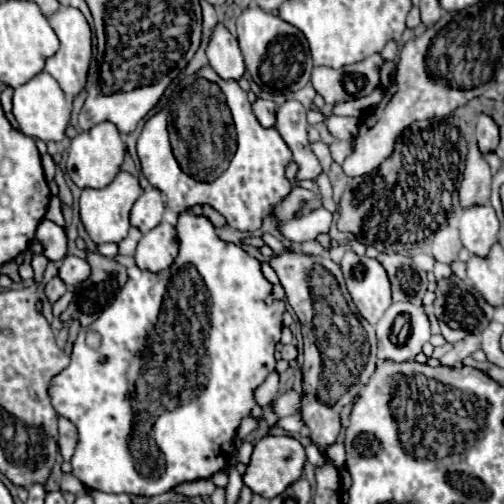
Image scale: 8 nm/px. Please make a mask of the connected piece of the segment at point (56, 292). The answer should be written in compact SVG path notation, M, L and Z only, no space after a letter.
M54 277L54 279L46 285L46 295L48 295L50 303L56 303L64 293L66 293L66 285L64 285L64 281L62 281L60 277Z

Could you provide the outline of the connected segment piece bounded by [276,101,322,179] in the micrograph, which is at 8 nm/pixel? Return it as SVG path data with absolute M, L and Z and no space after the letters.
M284 101L282 105L278 105L276 129L284 137L284 141L288 141L288 147L292 149L294 159L300 165L298 179L316 179L322 169L308 143L306 107L298 101Z

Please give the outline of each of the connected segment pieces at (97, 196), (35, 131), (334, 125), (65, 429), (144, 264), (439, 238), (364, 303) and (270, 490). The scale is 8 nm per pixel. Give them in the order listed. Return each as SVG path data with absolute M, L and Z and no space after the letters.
M120 171L116 175L116 179L106 185L104 189L84 189L80 195L80 219L82 225L86 229L86 233L90 235L90 239L100 245L100 243L120 243L130 229L130 209L136 203L136 199L140 197L142 187L138 183L138 177L126 171Z
M46 71L38 73L36 77L32 77L28 83L20 85L14 91L14 117L20 125L20 131L34 139L42 139L46 143L62 141L64 129L70 121L70 113L72 113L72 99L60 89L58 81L50 77Z
M330 115L326 119L326 127L334 139L354 139L358 133L358 119L356 117Z
M58 421L58 431L60 431L60 439L58 439L58 447L62 453L64 461L70 461L76 443L78 443L78 431L70 421Z
M160 223L142 239L136 247L136 265L146 271L164 271L172 265L172 261L178 255L178 241L176 241L176 229L170 223Z
M452 227L438 229L432 241L432 253L436 261L442 261L446 265L454 263L458 259L458 251L462 249L462 243L458 239L458 231Z
M348 251L342 257L340 267L354 305L358 307L360 315L374 325L384 315L384 309L388 309L392 303L386 269L376 259L356 255L354 251Z
M266 435L254 445L250 463L246 465L246 473L242 475L244 485L248 485L252 489L252 493L272 499L272 497L280 495L292 481L300 479L304 461L306 461L306 455L304 455L304 447L300 445L300 441L296 441L288 435L282 435L282 437Z

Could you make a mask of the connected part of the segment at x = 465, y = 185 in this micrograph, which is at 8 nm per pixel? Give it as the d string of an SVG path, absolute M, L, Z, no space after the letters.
M474 141L468 143L466 171L462 173L460 183L460 203L472 205L476 201L490 201L490 165L482 157L478 145Z

